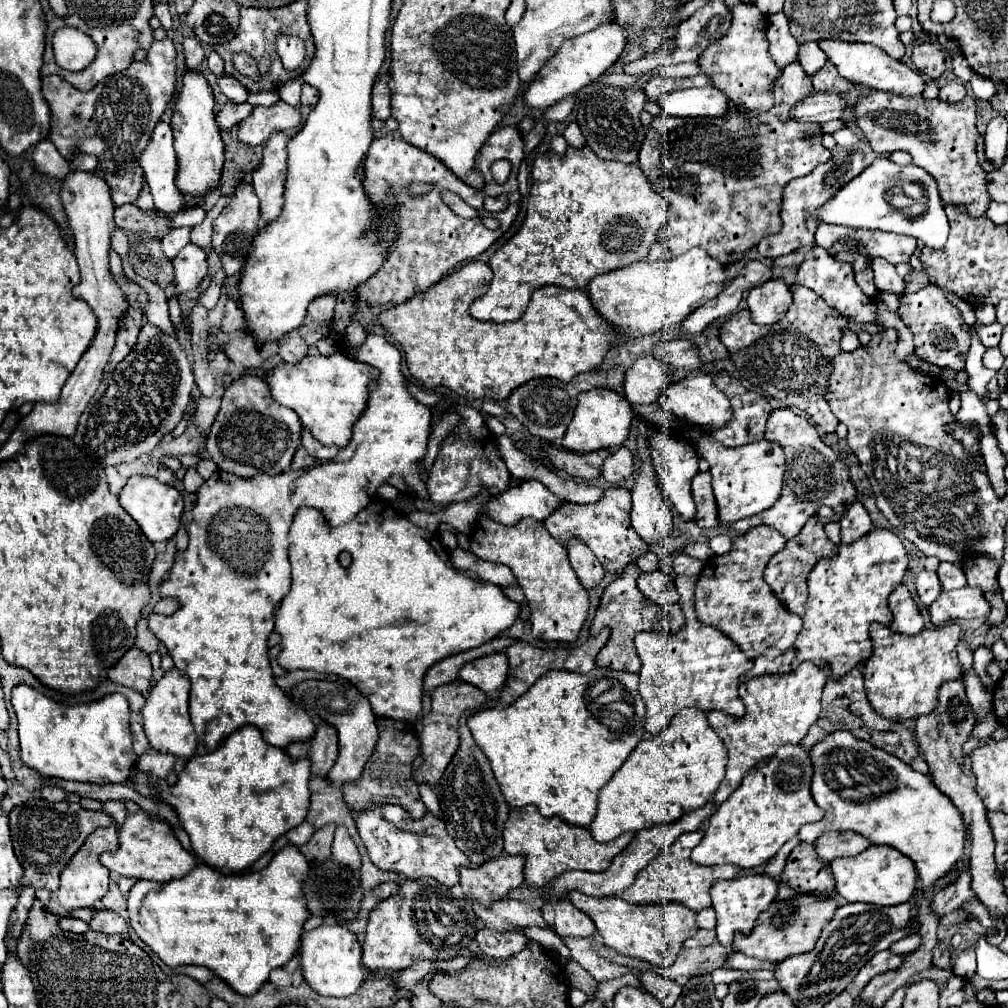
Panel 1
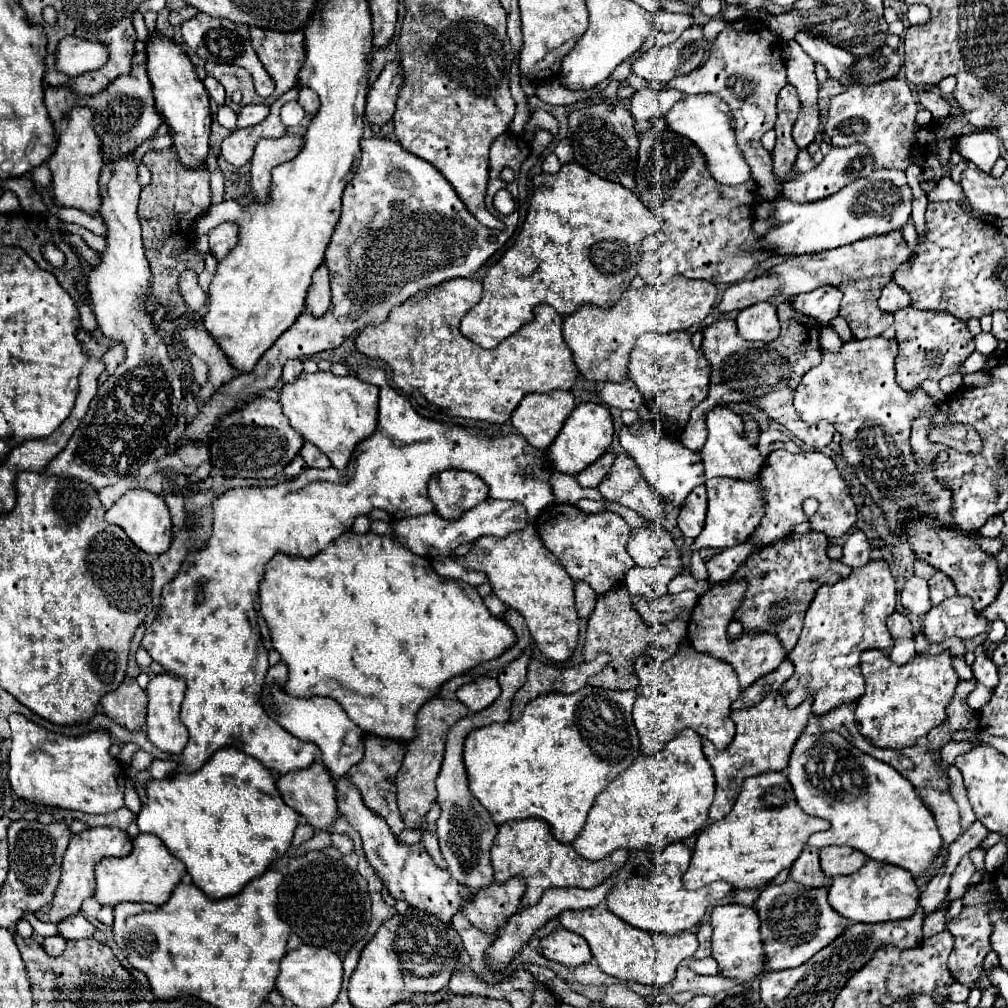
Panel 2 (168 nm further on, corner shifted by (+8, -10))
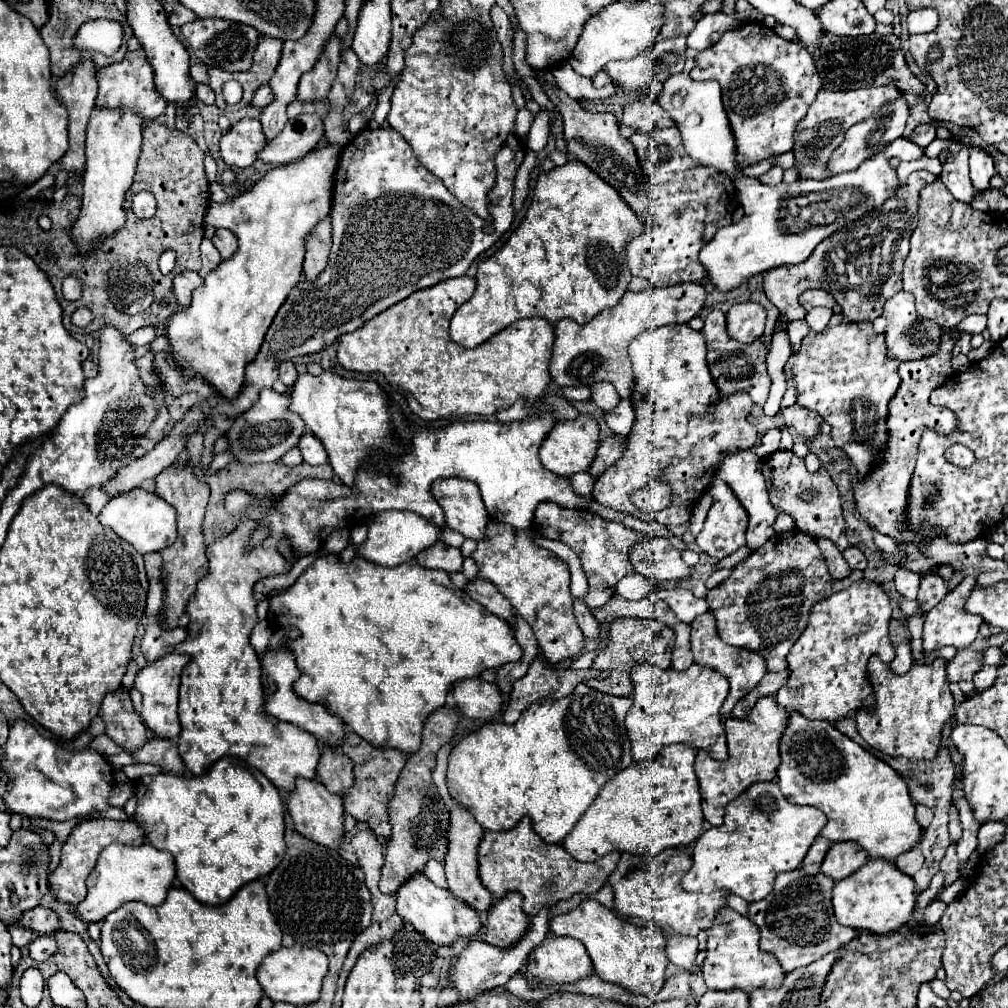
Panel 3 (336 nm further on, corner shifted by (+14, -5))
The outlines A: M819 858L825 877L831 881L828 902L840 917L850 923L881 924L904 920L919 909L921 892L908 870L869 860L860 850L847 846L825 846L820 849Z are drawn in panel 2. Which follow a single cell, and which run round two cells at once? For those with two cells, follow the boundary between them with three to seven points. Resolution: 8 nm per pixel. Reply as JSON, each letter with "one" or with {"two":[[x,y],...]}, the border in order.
{"A":{"two":[[868,858],[854,873],[850,873],[847,876],[837,876],[830,880]]}}

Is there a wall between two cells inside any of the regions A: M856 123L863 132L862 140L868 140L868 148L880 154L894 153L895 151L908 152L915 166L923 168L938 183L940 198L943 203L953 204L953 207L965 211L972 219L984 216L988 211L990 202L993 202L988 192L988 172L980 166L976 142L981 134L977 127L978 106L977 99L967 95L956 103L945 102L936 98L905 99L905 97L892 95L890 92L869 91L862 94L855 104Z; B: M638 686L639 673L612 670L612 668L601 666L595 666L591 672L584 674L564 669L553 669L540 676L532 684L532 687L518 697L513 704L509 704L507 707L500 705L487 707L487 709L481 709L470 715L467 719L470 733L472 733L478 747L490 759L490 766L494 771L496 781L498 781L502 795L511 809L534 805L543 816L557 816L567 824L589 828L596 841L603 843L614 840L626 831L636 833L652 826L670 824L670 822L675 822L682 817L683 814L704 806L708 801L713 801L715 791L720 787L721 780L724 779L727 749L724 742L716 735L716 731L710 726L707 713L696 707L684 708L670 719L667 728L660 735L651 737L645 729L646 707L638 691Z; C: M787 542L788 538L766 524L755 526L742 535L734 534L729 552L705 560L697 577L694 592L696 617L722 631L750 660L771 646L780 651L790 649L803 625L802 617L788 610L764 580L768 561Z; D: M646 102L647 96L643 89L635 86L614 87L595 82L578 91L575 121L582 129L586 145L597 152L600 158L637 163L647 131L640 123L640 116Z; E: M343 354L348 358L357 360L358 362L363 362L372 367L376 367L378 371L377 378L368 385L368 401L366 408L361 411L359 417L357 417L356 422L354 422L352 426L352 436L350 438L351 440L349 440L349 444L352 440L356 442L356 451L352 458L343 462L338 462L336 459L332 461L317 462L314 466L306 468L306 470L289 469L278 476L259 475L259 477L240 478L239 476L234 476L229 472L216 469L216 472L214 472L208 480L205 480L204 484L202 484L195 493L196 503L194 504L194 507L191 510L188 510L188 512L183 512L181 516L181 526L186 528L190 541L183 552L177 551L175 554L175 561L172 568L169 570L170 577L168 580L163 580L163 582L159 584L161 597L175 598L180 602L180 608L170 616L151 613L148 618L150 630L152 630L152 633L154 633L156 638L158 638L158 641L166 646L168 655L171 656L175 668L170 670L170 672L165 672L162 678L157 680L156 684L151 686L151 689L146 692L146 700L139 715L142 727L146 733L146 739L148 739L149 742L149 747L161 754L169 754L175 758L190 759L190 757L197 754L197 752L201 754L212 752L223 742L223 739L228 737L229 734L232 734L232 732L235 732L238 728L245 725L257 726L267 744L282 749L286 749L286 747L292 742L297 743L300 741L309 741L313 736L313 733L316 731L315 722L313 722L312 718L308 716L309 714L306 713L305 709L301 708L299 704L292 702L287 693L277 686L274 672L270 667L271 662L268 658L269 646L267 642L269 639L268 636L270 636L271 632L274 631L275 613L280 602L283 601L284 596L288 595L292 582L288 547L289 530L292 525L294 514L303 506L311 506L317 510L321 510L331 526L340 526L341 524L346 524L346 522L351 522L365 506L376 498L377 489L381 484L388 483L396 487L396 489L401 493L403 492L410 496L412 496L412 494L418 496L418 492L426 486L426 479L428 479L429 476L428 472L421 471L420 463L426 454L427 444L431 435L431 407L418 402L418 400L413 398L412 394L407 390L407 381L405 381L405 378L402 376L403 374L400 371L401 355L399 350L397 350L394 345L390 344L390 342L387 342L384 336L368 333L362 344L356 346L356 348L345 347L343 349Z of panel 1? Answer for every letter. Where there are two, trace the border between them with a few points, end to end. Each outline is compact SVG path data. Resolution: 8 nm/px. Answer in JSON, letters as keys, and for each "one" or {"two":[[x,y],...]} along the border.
{"A":"one","B":{"two":[[649,736],[633,748],[599,790],[596,811],[589,827]]},"C":"one","D":"one","E":{"two":[[175,667],[186,676],[190,683],[188,714],[196,734],[196,749],[198,751]]}}

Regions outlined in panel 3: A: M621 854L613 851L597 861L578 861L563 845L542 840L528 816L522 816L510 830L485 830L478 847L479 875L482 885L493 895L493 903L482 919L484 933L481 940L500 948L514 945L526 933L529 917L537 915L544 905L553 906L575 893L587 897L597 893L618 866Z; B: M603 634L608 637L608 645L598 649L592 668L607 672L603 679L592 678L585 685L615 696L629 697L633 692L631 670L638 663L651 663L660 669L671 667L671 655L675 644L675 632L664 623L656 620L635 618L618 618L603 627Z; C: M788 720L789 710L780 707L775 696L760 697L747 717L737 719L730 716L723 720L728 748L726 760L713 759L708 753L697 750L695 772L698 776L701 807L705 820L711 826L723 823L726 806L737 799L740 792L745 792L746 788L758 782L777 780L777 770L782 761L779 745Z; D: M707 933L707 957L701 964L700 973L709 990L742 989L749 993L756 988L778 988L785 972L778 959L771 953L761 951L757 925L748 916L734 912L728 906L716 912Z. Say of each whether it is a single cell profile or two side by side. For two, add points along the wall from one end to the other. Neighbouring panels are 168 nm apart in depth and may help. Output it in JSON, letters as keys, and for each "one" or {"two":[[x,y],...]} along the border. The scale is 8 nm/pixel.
{"A":{"two":[[493,898],[501,897],[509,890],[516,890],[522,898],[522,909],[529,916]]},"B":"one","C":"one","D":"one"}

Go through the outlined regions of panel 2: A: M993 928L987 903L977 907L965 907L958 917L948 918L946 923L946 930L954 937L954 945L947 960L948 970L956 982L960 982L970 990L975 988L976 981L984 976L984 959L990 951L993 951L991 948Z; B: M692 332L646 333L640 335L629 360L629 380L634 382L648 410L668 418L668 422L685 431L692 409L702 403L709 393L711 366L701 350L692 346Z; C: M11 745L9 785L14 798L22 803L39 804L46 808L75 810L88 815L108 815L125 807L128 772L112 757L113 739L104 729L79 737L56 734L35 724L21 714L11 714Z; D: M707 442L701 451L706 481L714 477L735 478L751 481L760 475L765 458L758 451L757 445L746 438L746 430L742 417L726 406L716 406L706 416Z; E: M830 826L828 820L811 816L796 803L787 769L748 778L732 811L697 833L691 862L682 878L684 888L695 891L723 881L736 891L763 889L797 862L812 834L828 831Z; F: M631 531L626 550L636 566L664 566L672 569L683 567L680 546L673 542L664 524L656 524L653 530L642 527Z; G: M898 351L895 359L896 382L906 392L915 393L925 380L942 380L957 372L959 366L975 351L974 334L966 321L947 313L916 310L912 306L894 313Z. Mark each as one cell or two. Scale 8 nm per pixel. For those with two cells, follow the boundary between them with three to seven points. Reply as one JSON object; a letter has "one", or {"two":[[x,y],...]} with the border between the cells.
{"A":"one","B":"one","C":"one","D":"one","E":"one","F":"one","G":"one"}

